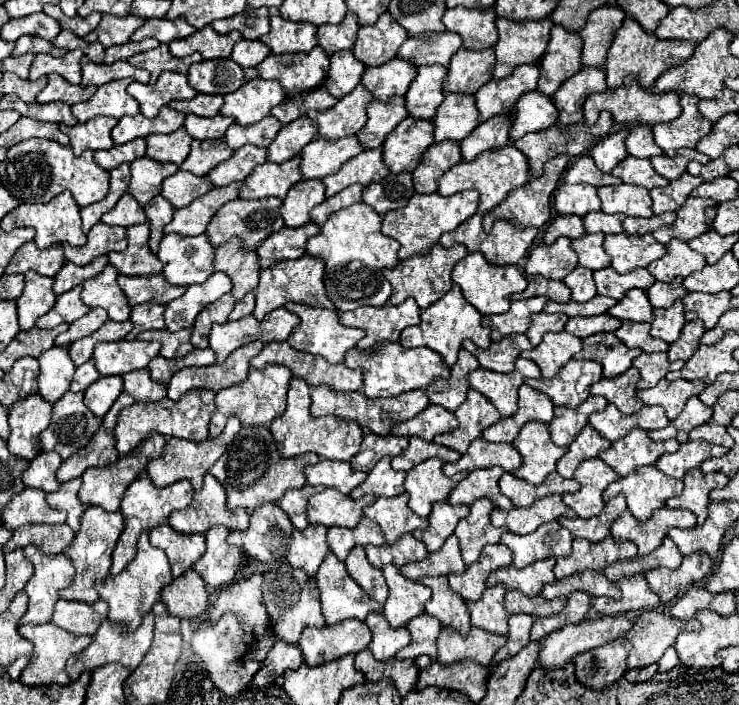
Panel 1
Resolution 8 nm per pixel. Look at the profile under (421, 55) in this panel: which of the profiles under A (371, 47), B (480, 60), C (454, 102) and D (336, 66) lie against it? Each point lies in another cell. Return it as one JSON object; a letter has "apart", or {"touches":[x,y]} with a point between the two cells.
{"A":{"touches":[400,45]},"B":{"touches":[452,55]},"C":"apart","D":"apart"}

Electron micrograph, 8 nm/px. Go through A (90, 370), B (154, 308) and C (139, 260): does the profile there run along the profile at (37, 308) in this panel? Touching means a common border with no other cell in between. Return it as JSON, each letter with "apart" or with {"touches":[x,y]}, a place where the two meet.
{"A":"apart","B":"apart","C":"apart"}

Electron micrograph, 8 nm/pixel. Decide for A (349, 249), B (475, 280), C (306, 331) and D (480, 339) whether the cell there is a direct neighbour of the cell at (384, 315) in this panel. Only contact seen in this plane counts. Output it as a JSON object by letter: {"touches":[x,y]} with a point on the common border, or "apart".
{"A":{"touches":[363,306]},"B":"apart","C":{"touches":[352,326]},"D":{"touches":[410,325]}}

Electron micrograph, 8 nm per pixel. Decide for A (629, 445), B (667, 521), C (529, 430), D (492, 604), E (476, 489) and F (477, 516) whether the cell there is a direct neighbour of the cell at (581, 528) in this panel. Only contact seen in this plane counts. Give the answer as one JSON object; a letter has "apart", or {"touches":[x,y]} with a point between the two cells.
{"A":"apart","B":{"touches":[612,523]},"C":"apart","D":"apart","E":"apart","F":"apart"}

